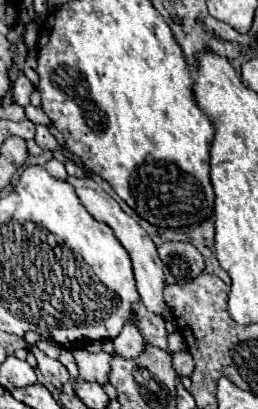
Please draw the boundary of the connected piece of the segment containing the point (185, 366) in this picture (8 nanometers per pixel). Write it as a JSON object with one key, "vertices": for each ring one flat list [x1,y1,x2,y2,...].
{"vertices":[[179,350,173,354,173,368,177,370,179,376,189,376,195,368,195,362,187,350]]}

